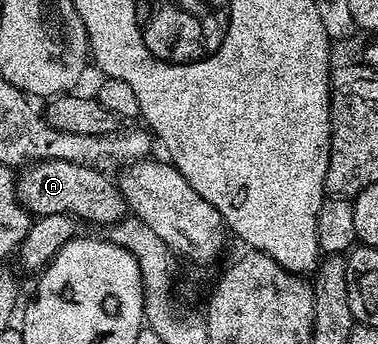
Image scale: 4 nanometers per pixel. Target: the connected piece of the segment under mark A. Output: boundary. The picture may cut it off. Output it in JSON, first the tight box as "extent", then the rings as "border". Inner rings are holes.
{"extent":[17,159,129,227],"border":[[[58,159],[36,160],[20,172],[17,197],[30,214],[40,218],[72,214],[108,227],[125,219],[129,210],[120,186],[93,167],[96,166]]]}

